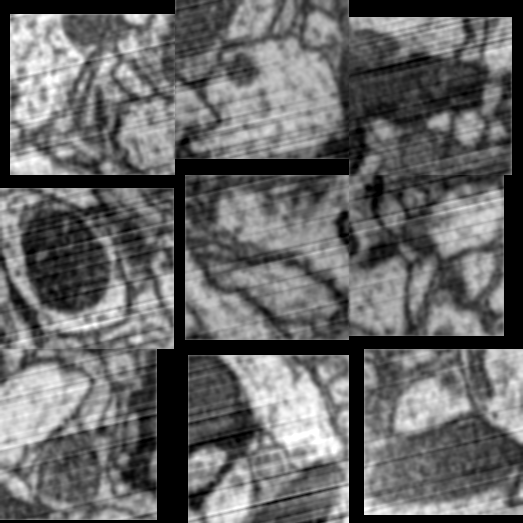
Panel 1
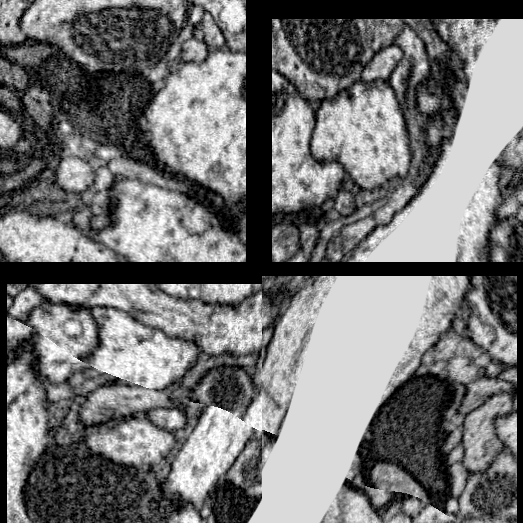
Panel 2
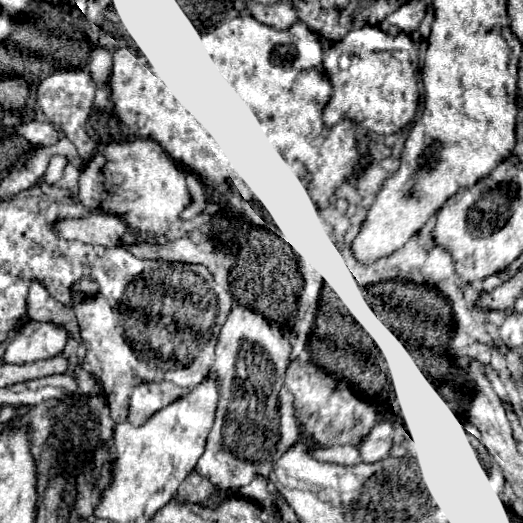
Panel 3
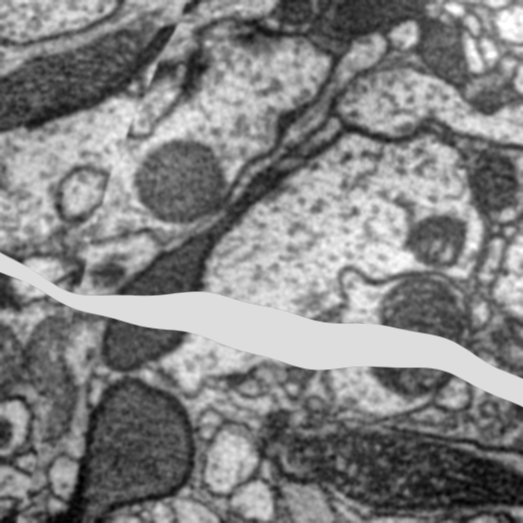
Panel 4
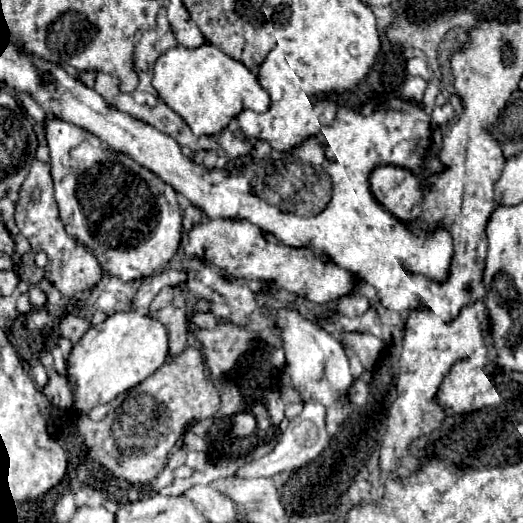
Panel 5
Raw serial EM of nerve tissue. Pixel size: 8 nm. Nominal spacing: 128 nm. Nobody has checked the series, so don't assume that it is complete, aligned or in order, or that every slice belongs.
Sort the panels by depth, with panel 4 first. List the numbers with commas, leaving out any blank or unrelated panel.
4, 3, 2, 1, 5

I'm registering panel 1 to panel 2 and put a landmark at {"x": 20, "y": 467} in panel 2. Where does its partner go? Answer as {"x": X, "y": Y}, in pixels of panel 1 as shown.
{"x": 508, "y": 441}

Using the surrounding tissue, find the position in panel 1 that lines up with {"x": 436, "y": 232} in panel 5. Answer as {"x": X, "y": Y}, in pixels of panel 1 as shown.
{"x": 382, "y": 279}

